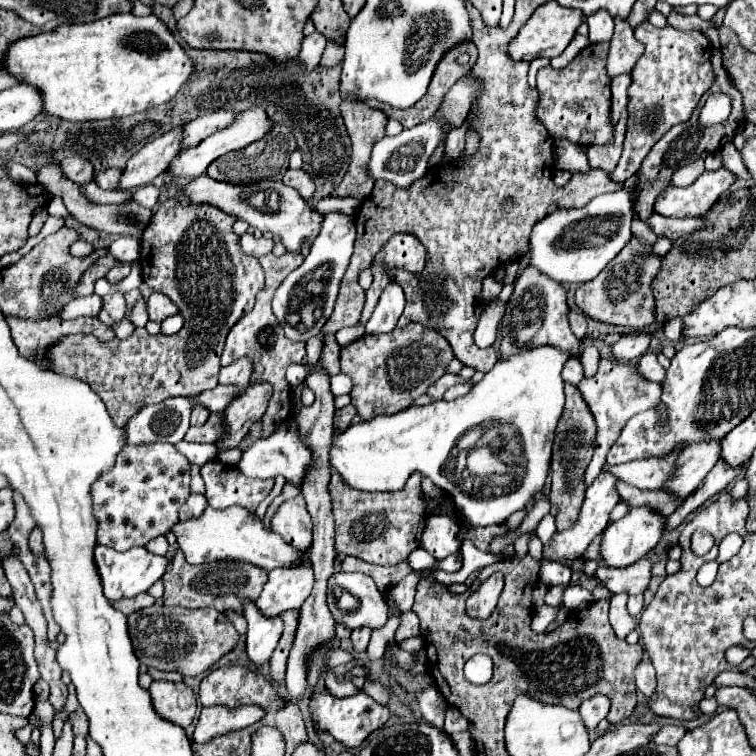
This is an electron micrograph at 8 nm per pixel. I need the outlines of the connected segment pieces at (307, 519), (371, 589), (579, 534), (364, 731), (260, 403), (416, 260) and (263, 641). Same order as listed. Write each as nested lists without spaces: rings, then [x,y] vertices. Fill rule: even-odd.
[[[301,494],[279,506],[271,522],[271,530],[279,534],[287,544],[293,544],[293,548],[301,550],[311,546],[311,516]]]
[[[335,572],[329,578],[327,602],[331,606],[331,614],[335,622],[343,624],[349,630],[361,626],[369,626],[371,630],[375,630],[375,628],[383,628],[389,620],[389,606],[385,596],[377,590],[373,578],[361,572],[351,572],[351,574]],[[343,592],[349,592],[351,596],[357,598],[359,602],[357,610],[349,610],[349,612],[339,610],[337,602]]]
[[[601,470],[601,474],[597,476],[597,480],[593,480],[593,484],[587,488],[587,494],[585,494],[585,502],[583,502],[583,508],[581,508],[581,516],[579,516],[579,522],[575,526],[571,526],[569,530],[565,532],[557,532],[553,542],[549,546],[543,548],[543,558],[547,560],[557,560],[561,564],[567,564],[569,560],[575,560],[575,558],[581,558],[581,554],[585,552],[585,548],[589,546],[589,542],[605,530],[607,522],[609,522],[609,514],[611,510],[617,506],[619,502],[619,492],[617,492],[617,482],[619,478]]]
[[[325,692],[311,700],[311,710],[315,720],[319,722],[319,728],[331,732],[333,738],[347,748],[357,748],[373,730],[381,728],[389,720],[389,710],[379,702],[375,702],[371,696],[367,696],[365,692],[357,692],[355,696],[349,698],[337,698]],[[375,716],[377,716],[377,724],[375,724]]]
[[[253,384],[249,390],[243,392],[243,396],[233,400],[229,408],[225,408],[223,416],[227,426],[227,438],[217,442],[219,450],[239,446],[241,436],[245,436],[249,428],[265,414],[271,392],[273,388],[269,388],[269,384]]]
[[[395,234],[387,240],[385,248],[373,258],[371,272],[373,272],[373,284],[367,290],[367,302],[361,314],[361,322],[367,322],[379,302],[381,292],[387,284],[393,282],[391,272],[393,270],[407,270],[413,276],[417,276],[425,268],[425,246],[417,242],[417,236],[413,234]]]
[[[245,600],[243,616],[247,620],[247,642],[245,642],[247,656],[254,666],[260,668],[270,661],[273,650],[277,648],[277,642],[283,634],[283,622],[279,616],[275,618],[261,616],[253,600]]]

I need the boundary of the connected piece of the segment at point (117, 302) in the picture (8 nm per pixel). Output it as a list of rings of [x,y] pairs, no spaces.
[[[111,296],[111,298],[103,298],[103,310],[99,314],[99,320],[113,328],[117,322],[121,322],[127,314],[127,308],[125,308],[125,300],[121,296]]]

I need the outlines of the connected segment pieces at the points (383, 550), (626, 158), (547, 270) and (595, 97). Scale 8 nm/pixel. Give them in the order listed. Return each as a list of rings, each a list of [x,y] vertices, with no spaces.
[[[413,472],[403,490],[397,492],[361,492],[345,486],[337,474],[331,476],[329,494],[335,518],[335,552],[361,558],[373,564],[397,564],[419,548],[425,528],[425,510],[421,502],[421,474]]]
[[[643,22],[635,28],[635,38],[645,44],[645,52],[637,60],[629,86],[629,122],[623,156],[617,168],[611,172],[613,180],[625,182],[639,168],[649,150],[661,140],[661,136],[675,124],[685,122],[699,98],[713,86],[715,72],[711,66],[711,44],[699,30],[677,30],[673,26],[657,28]]]
[[[627,180],[623,190],[601,194],[583,208],[557,208],[541,218],[529,236],[529,266],[559,284],[583,284],[593,280],[633,236],[633,208],[627,192],[629,186],[631,182]]]
[[[609,42],[589,44],[577,58],[571,60],[567,68],[553,70],[551,66],[547,66],[537,72],[537,118],[541,124],[545,124],[545,128],[555,140],[567,138],[583,146],[607,144],[609,140],[613,140],[615,128],[611,122],[611,80],[605,72],[607,52]]]

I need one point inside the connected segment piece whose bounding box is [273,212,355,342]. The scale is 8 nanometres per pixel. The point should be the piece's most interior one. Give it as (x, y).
(313, 286)

